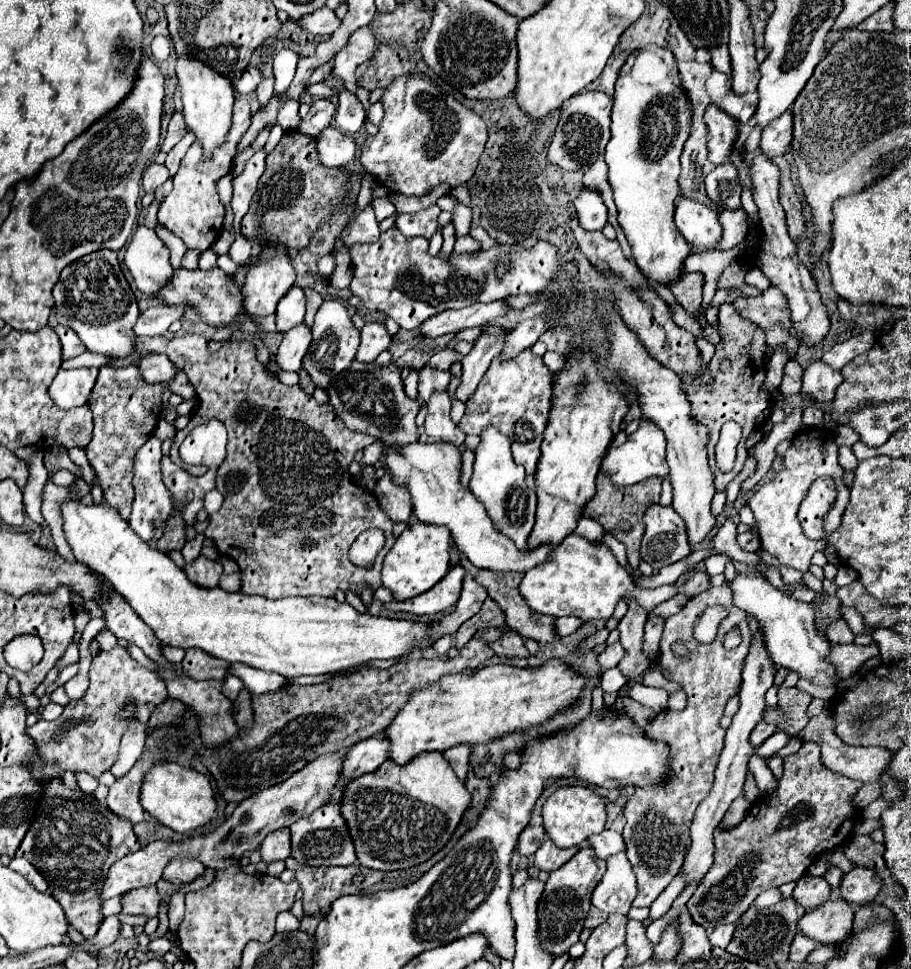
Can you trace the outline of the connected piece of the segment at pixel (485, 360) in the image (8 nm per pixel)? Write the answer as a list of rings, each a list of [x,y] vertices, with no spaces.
[[[486,327],[486,333],[476,339],[474,349],[462,359],[462,377],[454,397],[462,403],[474,395],[480,379],[488,371],[490,361],[500,353],[500,341],[504,341],[506,333],[500,327]]]

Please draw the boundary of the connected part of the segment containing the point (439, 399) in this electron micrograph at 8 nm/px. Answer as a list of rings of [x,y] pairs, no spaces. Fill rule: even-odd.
[[[434,391],[430,395],[430,401],[426,403],[426,421],[424,421],[424,429],[426,435],[432,435],[436,441],[446,441],[452,445],[462,445],[464,443],[464,433],[460,431],[460,427],[450,419],[450,395],[448,391]]]

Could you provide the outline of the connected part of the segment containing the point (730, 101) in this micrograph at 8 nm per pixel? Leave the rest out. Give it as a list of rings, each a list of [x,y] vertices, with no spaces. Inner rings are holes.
[[[732,89],[722,97],[720,101],[720,107],[732,115],[734,119],[738,119],[740,123],[746,123],[754,117],[756,113],[756,103],[758,103],[758,93],[744,93],[744,95],[738,95],[734,93]]]

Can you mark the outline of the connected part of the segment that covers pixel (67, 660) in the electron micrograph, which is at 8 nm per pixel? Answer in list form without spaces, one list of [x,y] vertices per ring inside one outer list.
[[[72,642],[62,658],[56,663],[55,668],[58,669],[58,671],[62,671],[66,666],[73,664],[75,662],[79,661],[79,649],[78,644],[75,642]]]

